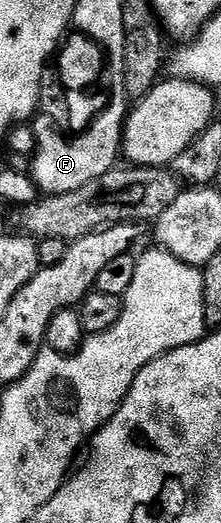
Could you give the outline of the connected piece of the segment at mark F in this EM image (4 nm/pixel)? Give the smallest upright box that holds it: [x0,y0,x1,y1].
[29,102,128,196]

